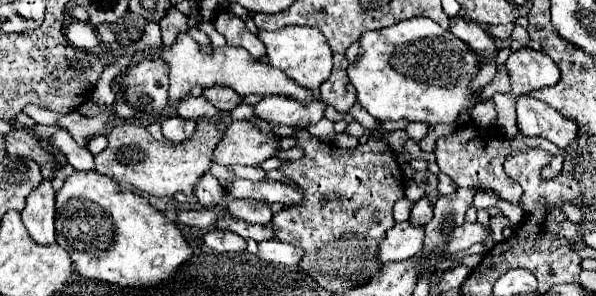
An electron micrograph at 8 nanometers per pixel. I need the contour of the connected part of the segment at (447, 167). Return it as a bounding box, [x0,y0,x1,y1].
[436,124,564,204]

